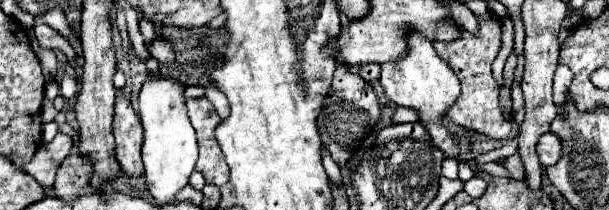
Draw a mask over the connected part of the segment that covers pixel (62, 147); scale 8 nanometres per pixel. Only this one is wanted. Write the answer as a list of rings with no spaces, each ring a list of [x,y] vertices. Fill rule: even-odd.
[[[57,134],[53,142],[41,144],[29,164],[25,164],[25,172],[29,172],[41,186],[51,188],[57,168],[61,162],[71,154],[73,148],[73,138],[67,134]]]

